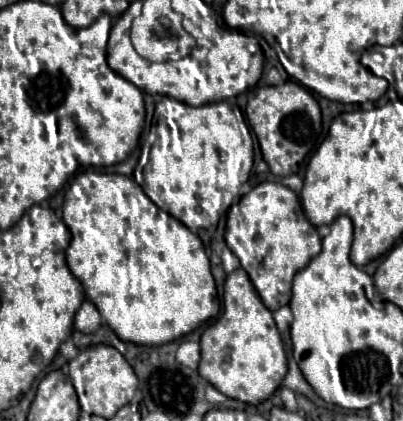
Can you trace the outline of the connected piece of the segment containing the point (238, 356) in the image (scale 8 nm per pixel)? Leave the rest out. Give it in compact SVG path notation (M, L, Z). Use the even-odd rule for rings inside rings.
M237 268L227 276L223 314L201 334L199 374L225 396L245 404L267 400L287 374L287 358L273 316L261 302L243 268Z

